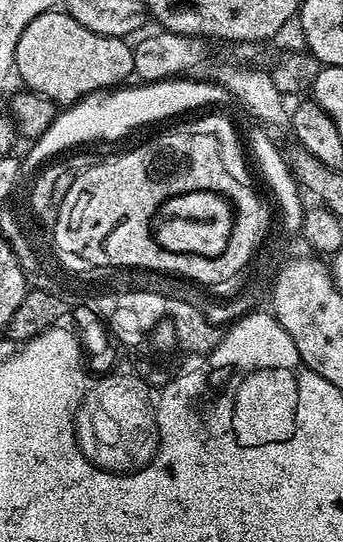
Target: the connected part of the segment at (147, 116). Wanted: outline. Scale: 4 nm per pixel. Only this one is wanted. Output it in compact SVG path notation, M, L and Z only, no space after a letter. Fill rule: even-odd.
M177 81L150 82L141 87L122 86L108 93L94 93L76 103L66 106L52 125L32 144L33 147L23 155L26 168L40 168L52 155L65 151L68 147L77 147L80 143L93 143L96 139L121 139L128 131L141 127L144 123L153 123L156 119L165 119L168 115L181 115L184 111L193 111L196 107L205 107L212 97L221 103L227 99L224 87L214 86L214 91L205 83L175 83Z

